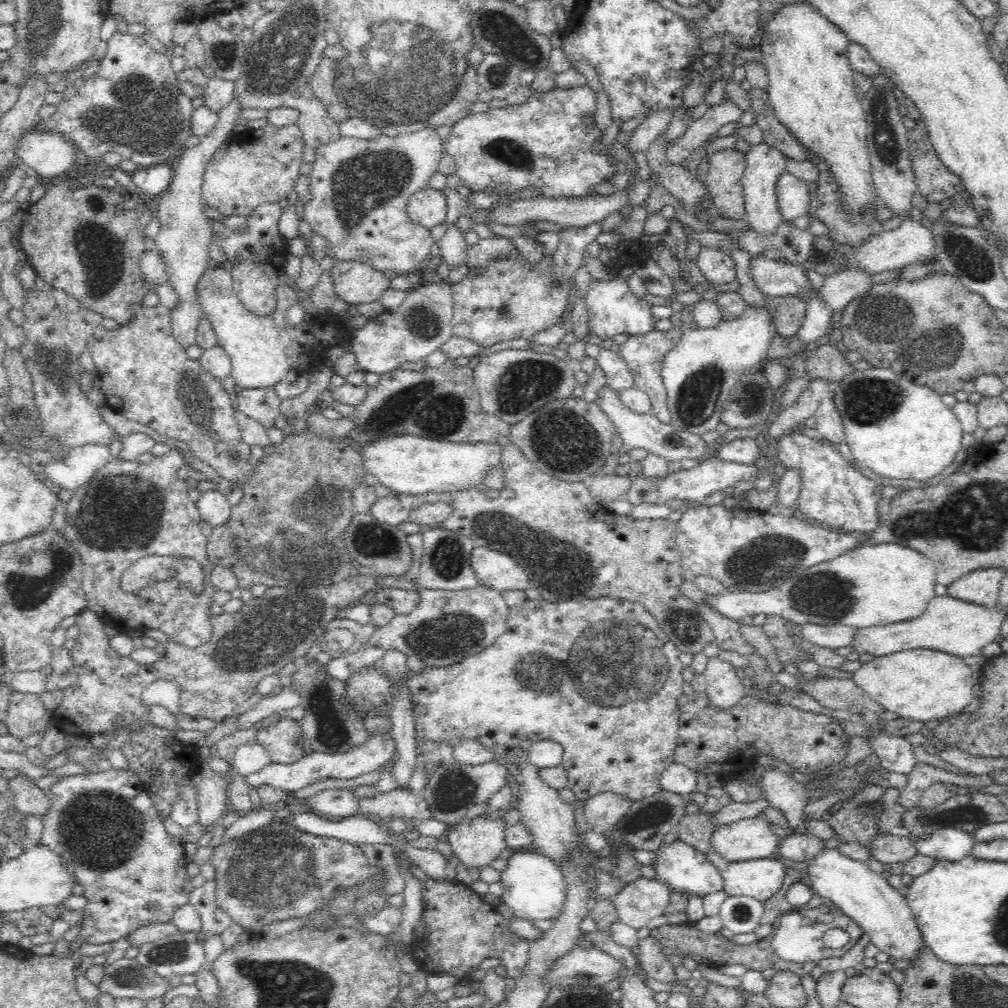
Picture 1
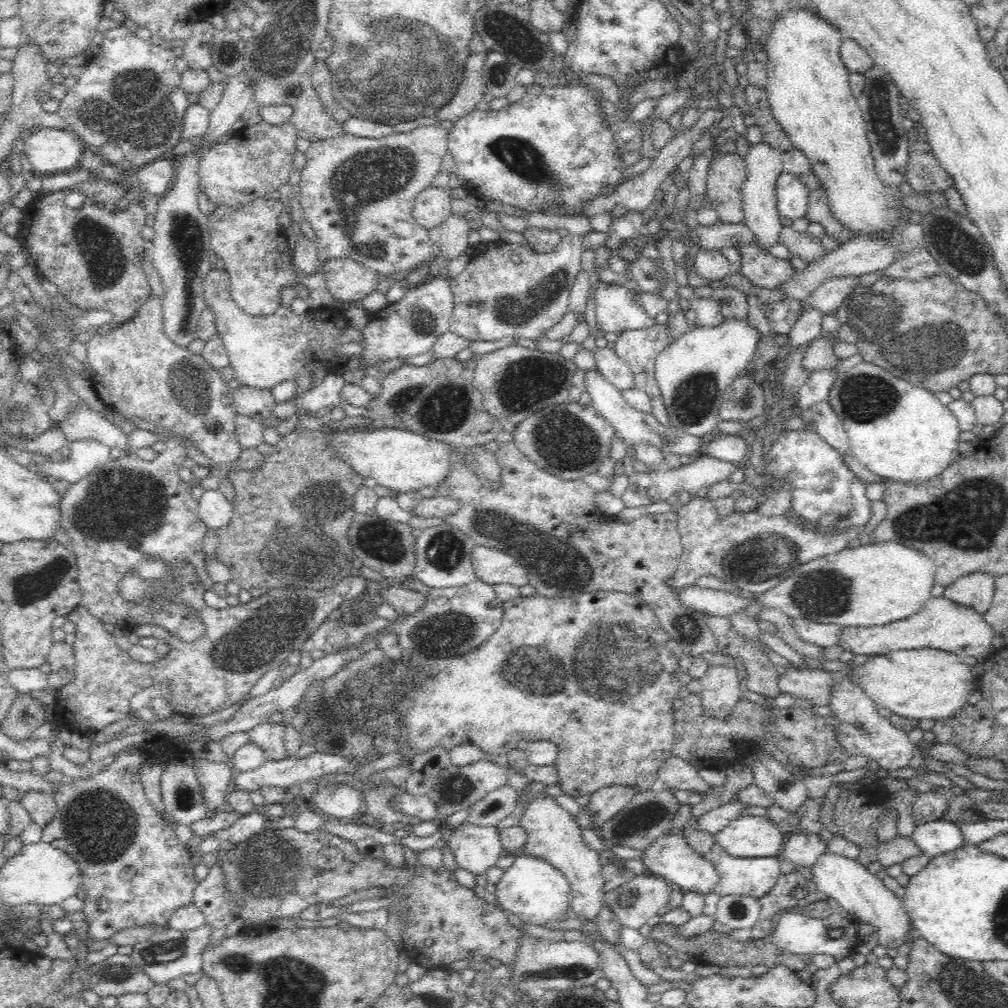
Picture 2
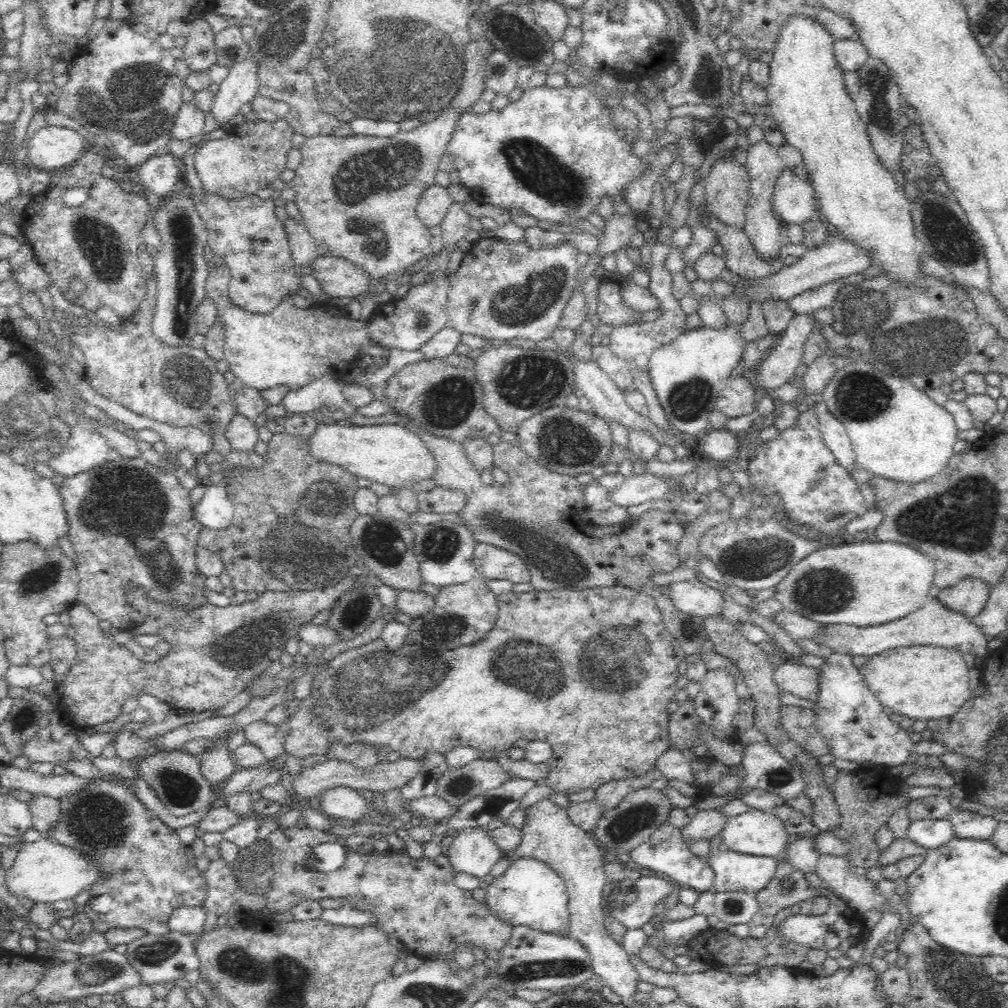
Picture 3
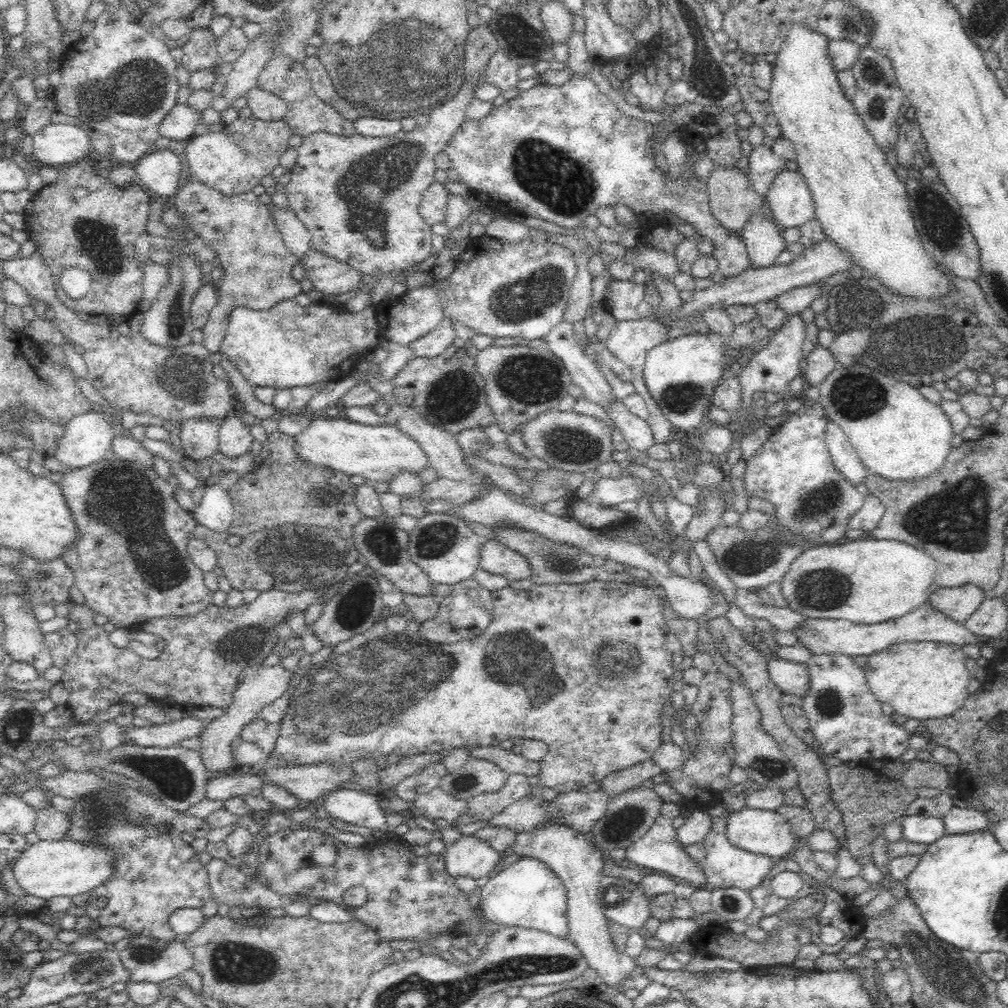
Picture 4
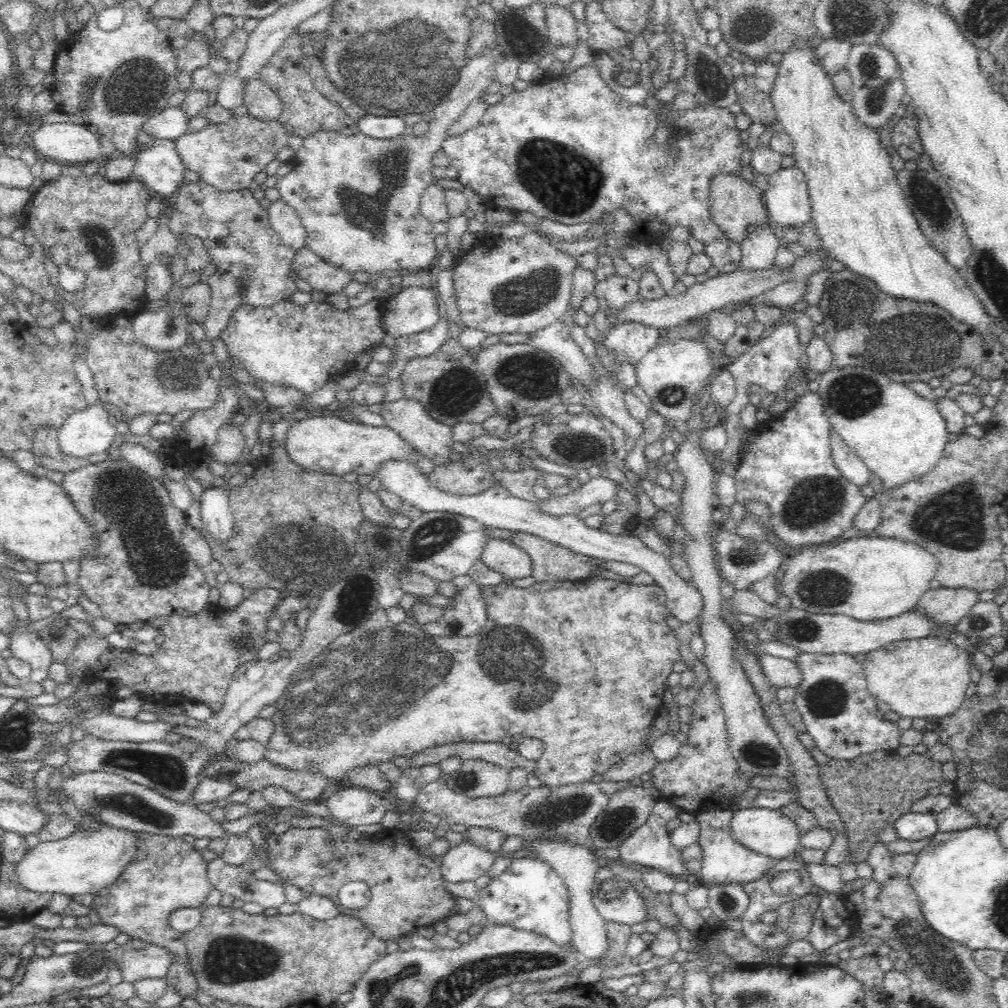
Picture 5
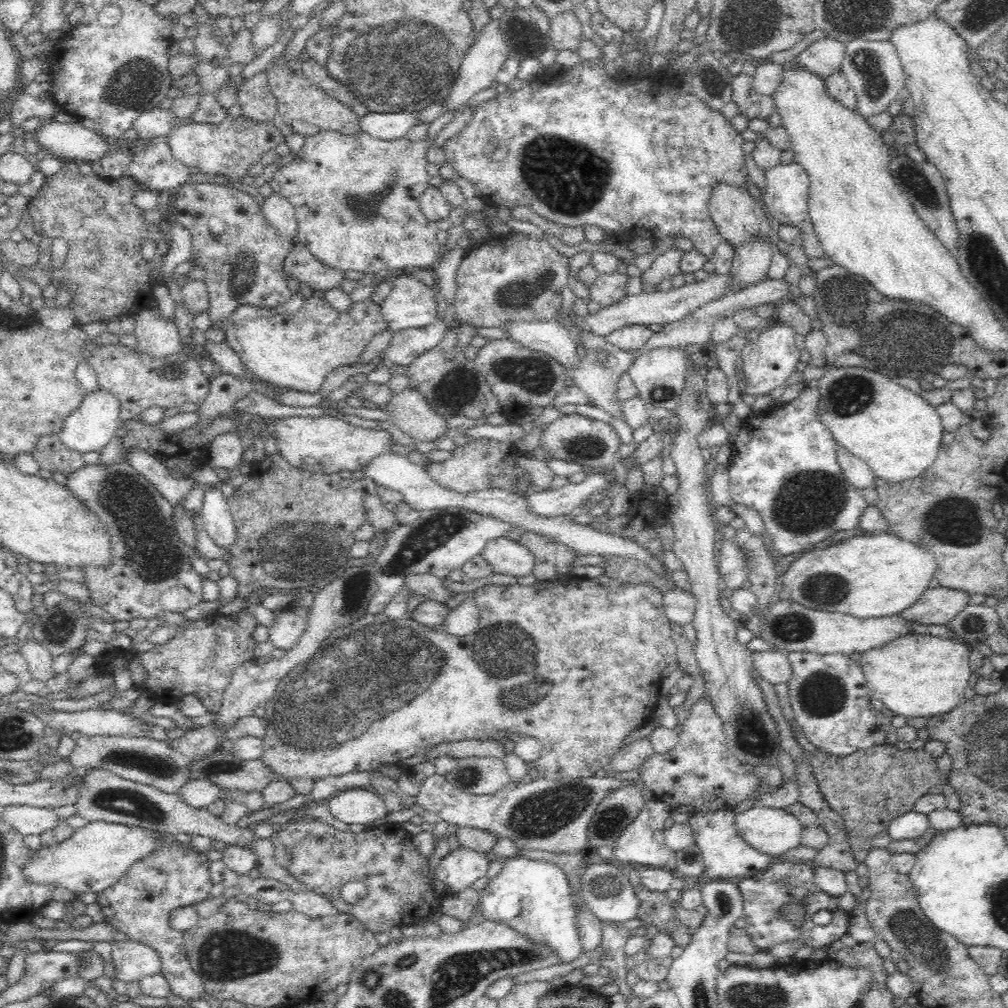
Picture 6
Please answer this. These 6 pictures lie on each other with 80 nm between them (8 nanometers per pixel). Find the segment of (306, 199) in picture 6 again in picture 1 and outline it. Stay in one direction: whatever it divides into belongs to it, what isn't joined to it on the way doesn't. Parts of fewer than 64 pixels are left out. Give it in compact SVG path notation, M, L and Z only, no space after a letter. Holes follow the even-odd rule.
M413 122L408 125L394 125L382 128L380 135L372 140L360 140L350 137L340 137L338 140L331 142L323 147L315 150L315 162L312 165L312 173L310 174L310 191L312 192L312 200L305 206L304 218L313 232L324 236L332 246L331 257L341 261L360 261L371 264L376 270L387 273L394 278L408 275L417 268L419 264L428 259L430 246L433 239L430 234L431 229L424 228L422 225L412 222L412 219L406 212L406 202L416 192L429 187L428 181L432 178L432 174L437 171L438 162L441 157L440 138L434 129L428 129L424 122Z

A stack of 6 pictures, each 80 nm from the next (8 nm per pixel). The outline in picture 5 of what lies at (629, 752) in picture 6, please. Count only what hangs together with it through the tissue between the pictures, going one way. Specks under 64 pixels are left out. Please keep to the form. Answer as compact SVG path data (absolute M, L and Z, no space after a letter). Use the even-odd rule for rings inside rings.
M644 749L641 753L629 756L629 759L615 764L601 777L604 781L612 783L628 783L636 778L640 779L642 774L648 774L658 764L654 759L651 749Z

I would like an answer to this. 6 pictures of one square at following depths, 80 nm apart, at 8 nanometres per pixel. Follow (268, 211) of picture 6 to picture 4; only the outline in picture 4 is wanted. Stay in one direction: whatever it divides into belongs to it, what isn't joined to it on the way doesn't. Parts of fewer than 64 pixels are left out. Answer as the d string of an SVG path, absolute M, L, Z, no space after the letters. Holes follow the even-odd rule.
M272 208L275 223L282 233L288 250L301 262L310 251L314 251L311 234L292 208Z

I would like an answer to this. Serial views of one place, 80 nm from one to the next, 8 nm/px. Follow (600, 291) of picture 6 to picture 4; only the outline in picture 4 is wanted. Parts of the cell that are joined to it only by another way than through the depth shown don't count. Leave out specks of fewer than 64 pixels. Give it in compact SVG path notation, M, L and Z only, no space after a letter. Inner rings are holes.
M613 279L609 283L609 299L607 312L612 314L615 321L631 321L639 318L636 308L644 301L644 285L638 285L631 280Z

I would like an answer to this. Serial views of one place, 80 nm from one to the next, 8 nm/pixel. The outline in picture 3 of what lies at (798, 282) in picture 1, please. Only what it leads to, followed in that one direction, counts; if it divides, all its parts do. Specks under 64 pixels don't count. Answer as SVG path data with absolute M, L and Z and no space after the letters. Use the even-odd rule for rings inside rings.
M717 217L700 222L717 232L719 244L726 248L725 261L728 270L738 274L742 278L752 281L767 279L773 274L779 273L788 265L784 258L762 258L752 246L750 239L744 231L738 227L729 227L721 223Z

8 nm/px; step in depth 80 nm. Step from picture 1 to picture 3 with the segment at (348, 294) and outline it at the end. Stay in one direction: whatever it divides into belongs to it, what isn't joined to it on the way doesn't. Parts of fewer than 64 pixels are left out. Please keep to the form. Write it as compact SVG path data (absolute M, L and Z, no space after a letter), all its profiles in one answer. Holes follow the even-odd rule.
M317 256L311 266L322 290L332 297L361 299L372 288L371 276L349 260Z

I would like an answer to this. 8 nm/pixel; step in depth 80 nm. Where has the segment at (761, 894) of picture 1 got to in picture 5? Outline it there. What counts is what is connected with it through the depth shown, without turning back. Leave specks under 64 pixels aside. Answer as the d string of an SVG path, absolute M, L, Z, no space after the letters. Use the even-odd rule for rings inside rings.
M714 809L697 814L697 820L701 826L698 843L704 854L699 871L700 881L701 885L708 889L726 884L746 886L750 882L760 880L773 865L773 861L768 856L752 852L732 839L732 835L730 835L732 814L733 811L727 809Z

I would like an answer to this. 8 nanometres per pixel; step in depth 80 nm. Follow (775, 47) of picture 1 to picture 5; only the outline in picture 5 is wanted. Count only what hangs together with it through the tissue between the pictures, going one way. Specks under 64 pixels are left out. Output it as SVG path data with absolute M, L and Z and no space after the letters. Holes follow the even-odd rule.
M797 37L794 40L793 46L788 50L788 52L782 54L782 60L778 62L778 74L776 74L776 80L774 80L774 86L770 90L769 95L772 101L772 106L774 107L774 112L776 113L777 121L782 126L781 130L786 132L793 142L793 153L792 156L795 158L795 167L802 171L805 177L805 182L807 183L809 199L811 200L812 216L811 219L816 223L816 228L818 229L822 247L827 248L828 252L831 252L831 256L846 264L848 268L853 273L857 275L864 276L873 280L882 292L890 294L890 296L896 296L898 298L906 298L906 300L914 300L914 302L928 302L932 303L944 310L947 310L956 320L961 320L962 322L967 322L971 324L977 332L981 332L982 336L986 334L992 334L990 329L990 321L988 321L988 315L986 315L985 306L982 301L978 300L975 292L968 287L968 284L964 283L963 278L958 275L958 271L944 259L942 253L938 253L926 237L922 235L920 227L918 226L918 221L914 217L909 204L907 203L907 198L905 197L900 184L898 183L898 178L895 175L895 171L890 165L891 158L888 152L884 149L882 143L880 143L880 137L876 131L866 127L866 125L855 115L854 109L851 104L848 104L845 100L839 97L839 94L835 91L834 81L831 77L832 74L826 72L822 63L820 62L820 57L816 55L818 52L818 44L814 44L814 47L809 43L814 37Z

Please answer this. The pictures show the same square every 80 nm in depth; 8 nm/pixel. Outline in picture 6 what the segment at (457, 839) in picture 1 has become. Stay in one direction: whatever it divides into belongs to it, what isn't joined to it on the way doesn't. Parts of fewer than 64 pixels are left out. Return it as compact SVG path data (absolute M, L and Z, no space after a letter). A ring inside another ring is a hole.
M460 845L440 861L435 869L436 879L448 887L447 896L460 895L486 876L490 864L486 852Z

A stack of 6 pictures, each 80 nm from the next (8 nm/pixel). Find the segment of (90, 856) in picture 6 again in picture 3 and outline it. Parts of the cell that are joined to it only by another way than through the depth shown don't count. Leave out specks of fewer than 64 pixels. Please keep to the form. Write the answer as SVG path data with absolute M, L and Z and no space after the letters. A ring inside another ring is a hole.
M46 838L23 843L17 854L14 864L6 869L4 885L10 896L18 900L26 898L35 904L53 904L74 899L82 891L88 891L102 875L97 864L87 860L82 853Z

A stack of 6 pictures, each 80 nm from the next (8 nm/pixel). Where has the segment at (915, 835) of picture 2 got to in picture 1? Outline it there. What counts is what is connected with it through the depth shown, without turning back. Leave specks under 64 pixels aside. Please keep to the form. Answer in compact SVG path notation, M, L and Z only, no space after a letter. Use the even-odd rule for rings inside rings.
M945 828L919 838L915 841L914 848L917 855L934 858L936 862L960 864L971 855L976 843L978 842L971 833Z

